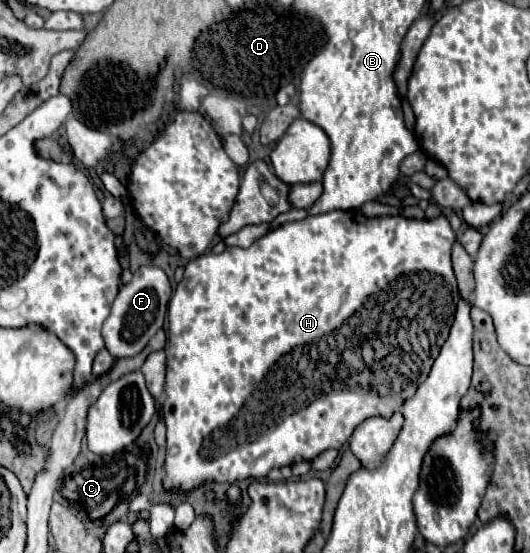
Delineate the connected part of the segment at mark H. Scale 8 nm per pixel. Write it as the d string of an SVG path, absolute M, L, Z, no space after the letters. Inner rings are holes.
M352 209L308 215L302 221L286 225L268 231L248 249L226 247L220 255L204 253L192 259L184 269L184 279L178 283L176 295L172 295L168 303L168 343L164 347L168 371L164 387L166 399L162 403L166 423L166 475L162 479L162 489L166 493L188 493L206 481L234 483L242 479L262 479L274 467L290 467L298 459L310 461L326 449L340 449L362 421L370 417L390 419L392 413L400 411L402 403L410 399L428 377L430 367L448 337L460 295L450 263L450 249L456 235L446 217L440 215L432 221L408 219L402 215L370 219ZM396 323L416 323L416 331L410 329L412 333L402 335L402 327Z

